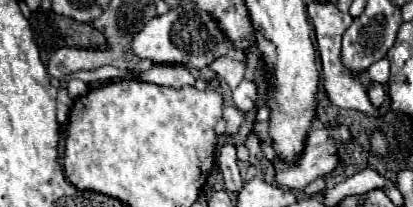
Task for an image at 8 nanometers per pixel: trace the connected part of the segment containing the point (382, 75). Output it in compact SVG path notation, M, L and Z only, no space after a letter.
M380 59L380 61L376 61L376 63L370 65L370 69L368 69L368 79L370 79L370 83L386 85L386 83L388 83L388 73L390 73L390 63L388 63L388 59Z

